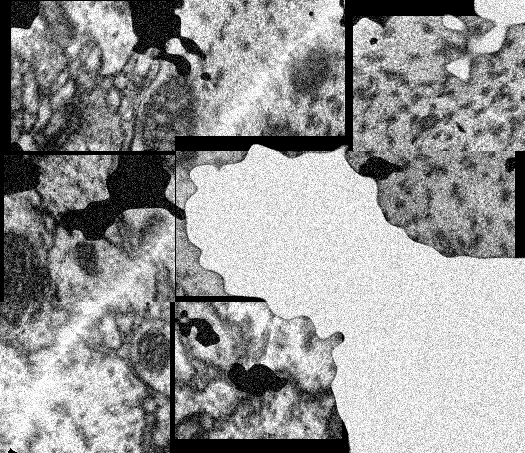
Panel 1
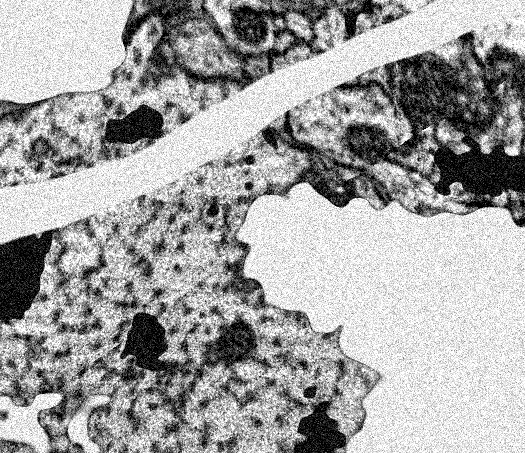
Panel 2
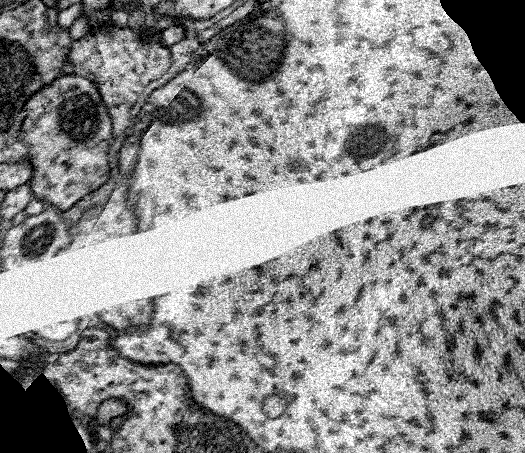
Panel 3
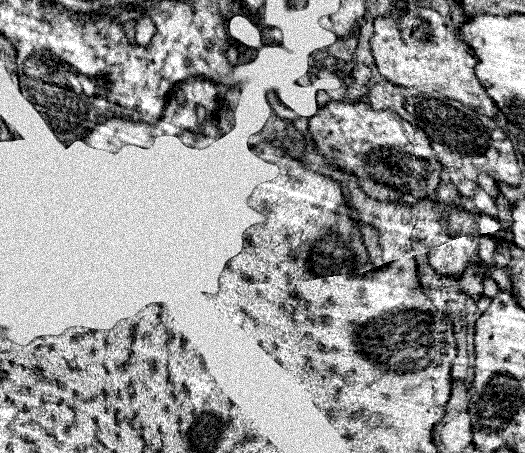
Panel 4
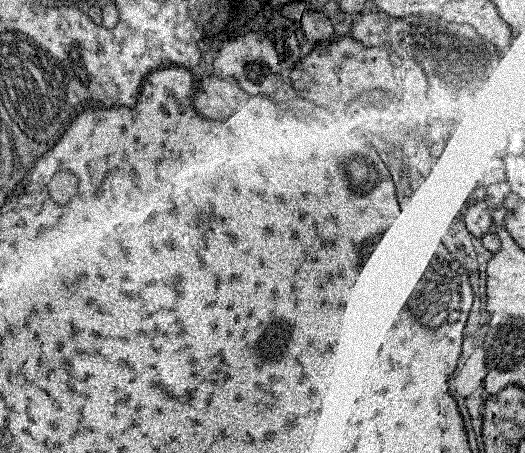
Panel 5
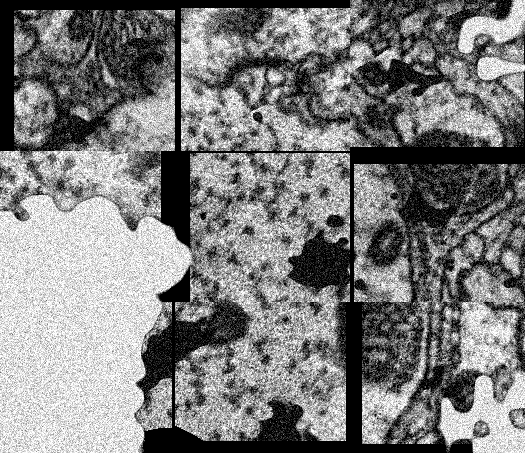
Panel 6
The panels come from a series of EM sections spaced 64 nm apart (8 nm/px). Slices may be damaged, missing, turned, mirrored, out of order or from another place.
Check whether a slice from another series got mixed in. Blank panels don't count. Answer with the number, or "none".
none

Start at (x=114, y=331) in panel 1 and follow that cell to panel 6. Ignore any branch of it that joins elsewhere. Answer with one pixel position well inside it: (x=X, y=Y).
(x=423, y=50)

